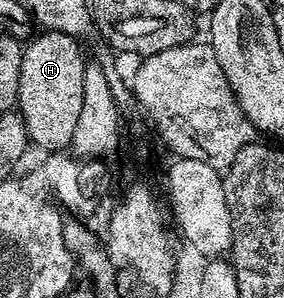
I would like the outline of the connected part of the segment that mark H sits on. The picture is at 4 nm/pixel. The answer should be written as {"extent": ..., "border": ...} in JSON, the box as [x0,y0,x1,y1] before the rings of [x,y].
{"extent":[16,29,87,152],"border":[[[43,29],[41,33],[22,46],[16,110],[24,120],[27,139],[33,145],[35,142],[45,152],[62,152],[70,146],[76,120],[80,120],[87,59],[82,58],[79,39],[55,30]]]}

